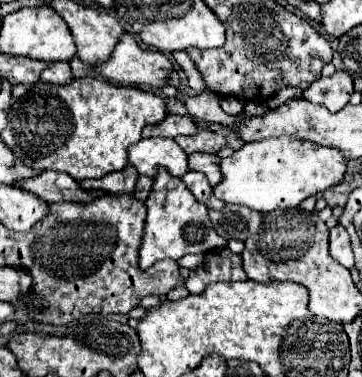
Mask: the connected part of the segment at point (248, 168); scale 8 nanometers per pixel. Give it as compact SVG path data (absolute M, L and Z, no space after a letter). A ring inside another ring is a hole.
M270 136L244 144L222 160L220 170L222 180L214 186L216 198L266 214L278 208L296 208L304 198L340 184L346 172L346 160L336 148L318 146L296 136Z

